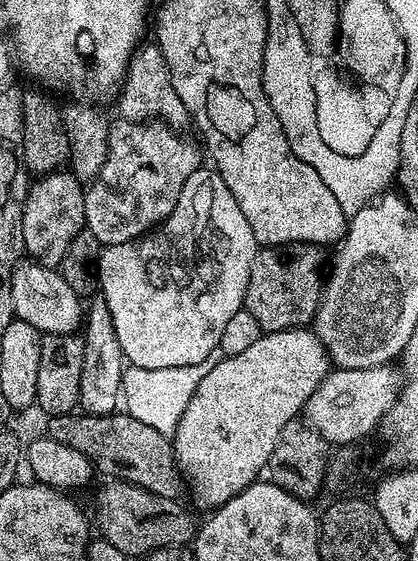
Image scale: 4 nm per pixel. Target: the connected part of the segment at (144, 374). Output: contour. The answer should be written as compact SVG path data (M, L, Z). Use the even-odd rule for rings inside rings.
M208 362L182 368L154 368L153 370L129 365L124 371L123 409L130 416L134 416L134 420L142 420L142 424L150 424L150 428L158 428L158 432L171 436L176 433L178 420L182 420L182 412L194 396L202 376L206 376L208 367Z

